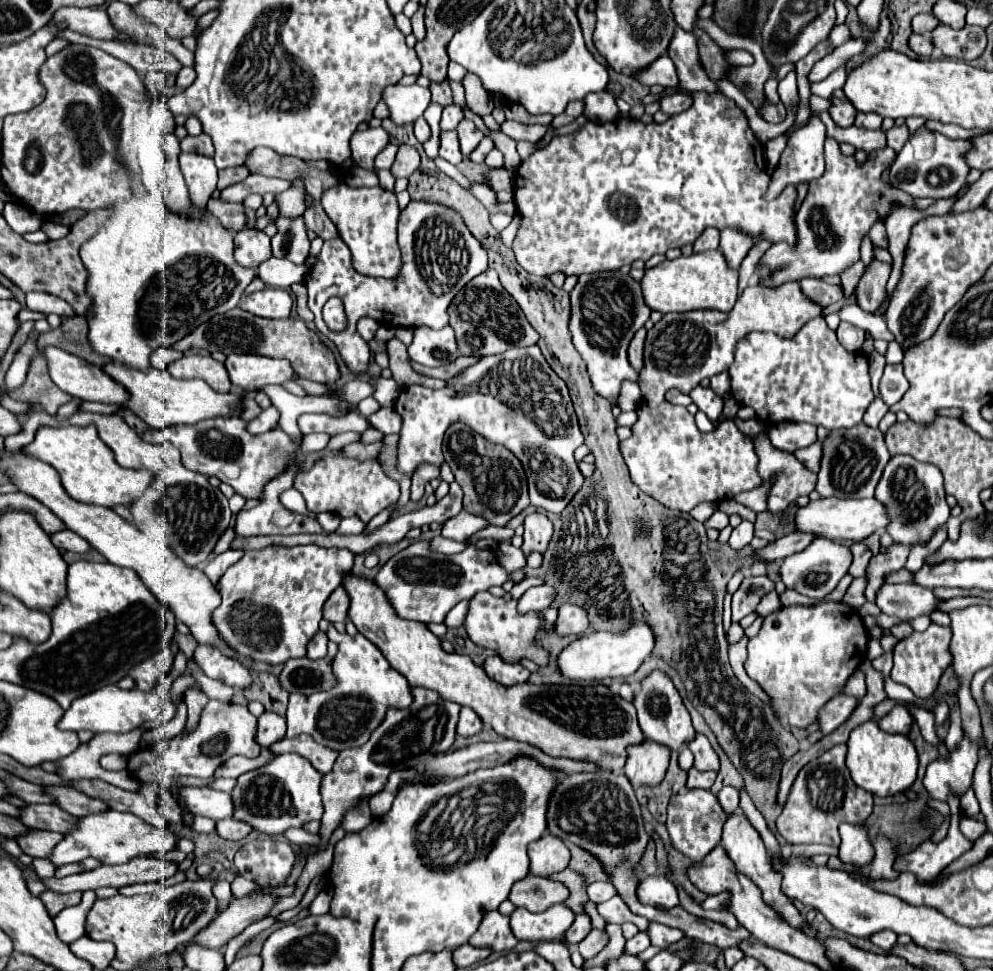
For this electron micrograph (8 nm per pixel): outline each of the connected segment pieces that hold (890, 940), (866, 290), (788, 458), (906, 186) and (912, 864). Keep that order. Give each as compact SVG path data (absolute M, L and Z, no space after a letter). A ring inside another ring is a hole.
M878 931L878 933L874 933L872 937L870 937L870 941L874 943L874 945L878 945L880 949L884 949L884 951L888 951L894 943L896 943L896 933L892 933L892 931Z
M872 261L872 265L866 269L864 277L858 283L856 289L856 301L858 305L868 311L868 313L876 313L880 309L880 305L886 301L888 293L886 293L886 283L890 277L892 267L880 261Z
M762 433L762 435L758 435L754 439L754 451L756 451L758 459L760 459L758 461L758 465L760 465L758 467L758 473L762 477L762 483L772 481L770 483L770 491L768 491L768 511L770 513L780 513L790 503L796 503L796 499L800 495L810 495L814 491L814 487L816 487L816 473L808 471L792 453L786 453L786 451L776 449L770 443L770 439L768 439L766 433Z
M940 133L934 135L934 143L930 151L918 153L916 141L906 141L902 151L898 153L892 169L890 169L890 181L894 187L906 191L912 197L932 197L932 199L948 199L958 195L958 191L966 185L966 175L970 171L970 165L966 163L966 153L972 149L970 141L962 139L948 139ZM942 171L948 171L950 175L944 179Z
M950 795L947 803L951 810L951 817L946 839L940 843L924 841L912 853L898 857L896 861L898 871L912 871L918 875L920 881L930 881L940 871L944 871L952 861L956 861L960 855L972 849L974 843L968 841L959 829L960 799Z

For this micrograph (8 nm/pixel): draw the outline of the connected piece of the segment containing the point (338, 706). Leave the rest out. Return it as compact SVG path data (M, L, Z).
M334 623L328 629L328 639L332 639L338 645L338 655L334 657L334 675L338 679L336 687L322 693L312 695L300 695L292 693L286 721L288 721L288 735L310 735L320 745L328 745L330 749L350 749L356 745L364 745L376 725L384 719L384 713L388 707L396 705L400 709L408 707L412 701L410 683L402 673L392 669L380 649L372 645L362 633L356 637L350 637L348 633L342 635L336 631Z

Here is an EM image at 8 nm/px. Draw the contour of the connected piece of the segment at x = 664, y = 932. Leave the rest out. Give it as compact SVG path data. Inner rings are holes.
M650 923L648 935L652 937L652 945L658 949L668 949L670 945L678 943L680 939L684 939L686 935L680 933L680 929L668 927L668 925L660 925L660 923Z

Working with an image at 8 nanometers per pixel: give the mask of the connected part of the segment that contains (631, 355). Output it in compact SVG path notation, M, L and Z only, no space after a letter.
M642 327L636 333L636 337L632 339L632 345L628 347L628 359L636 371L640 371L644 367L644 339L646 339L646 329Z

